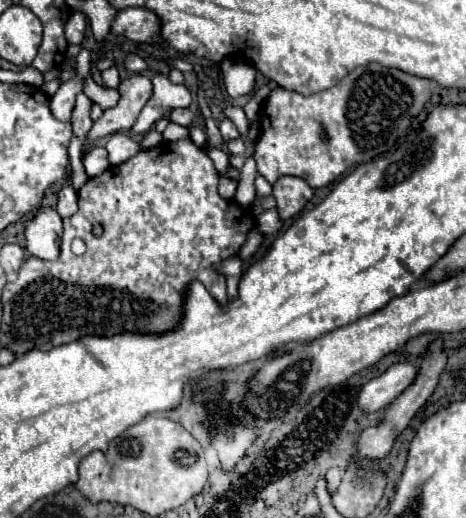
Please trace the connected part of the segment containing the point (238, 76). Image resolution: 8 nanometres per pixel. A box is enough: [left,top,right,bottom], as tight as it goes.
[220,58,256,98]

